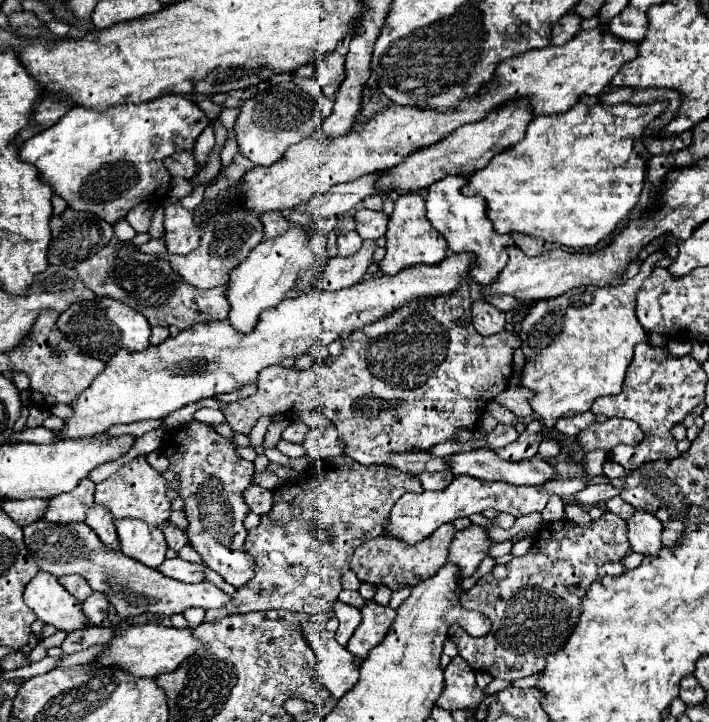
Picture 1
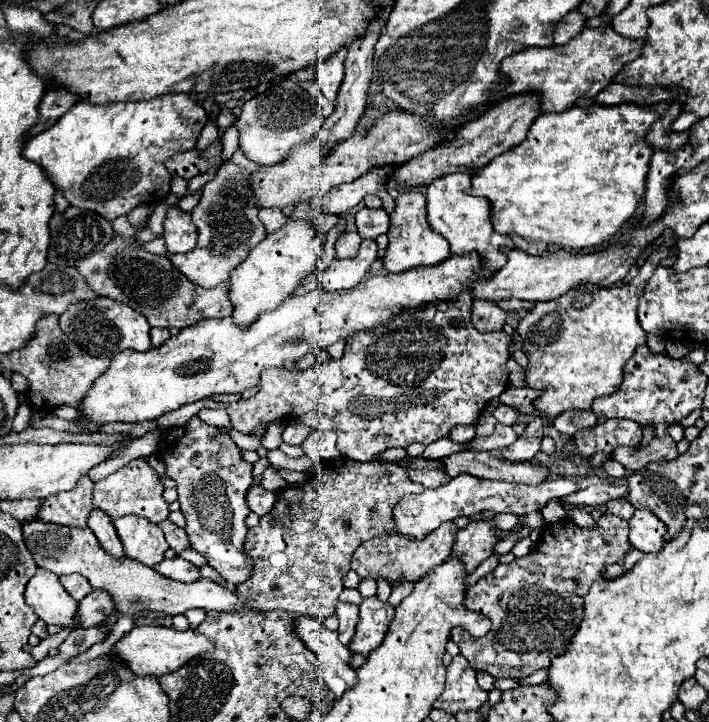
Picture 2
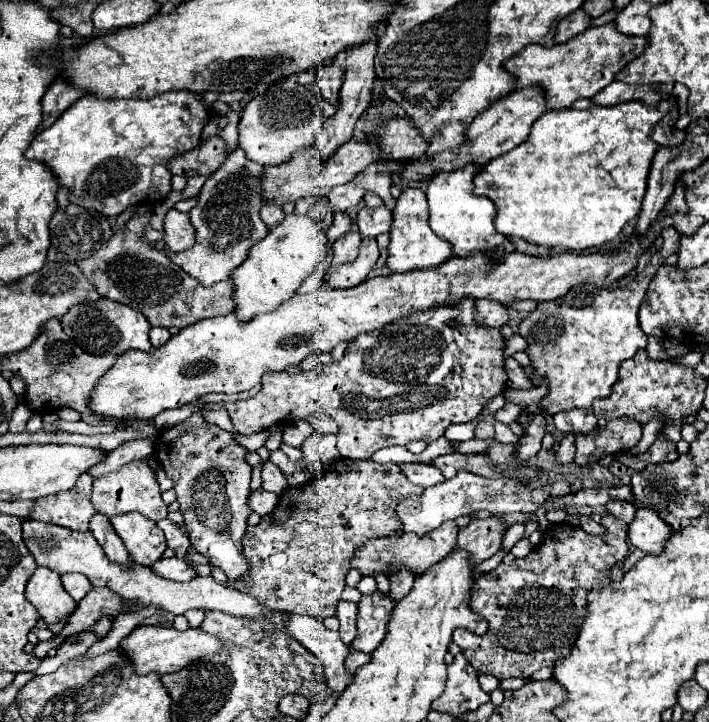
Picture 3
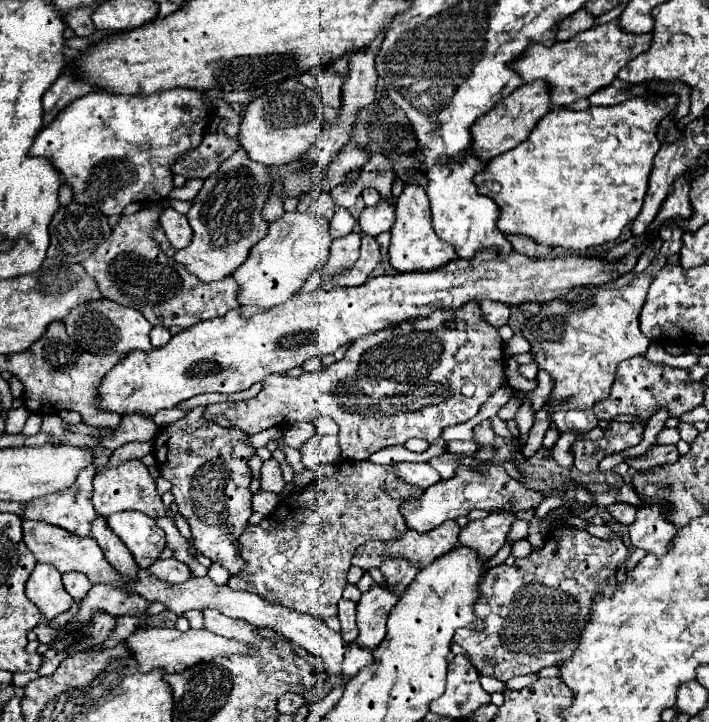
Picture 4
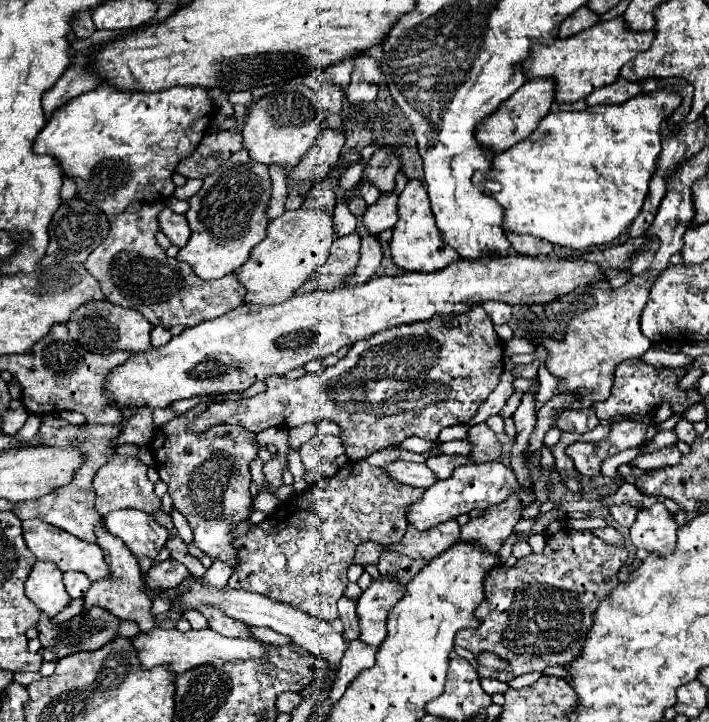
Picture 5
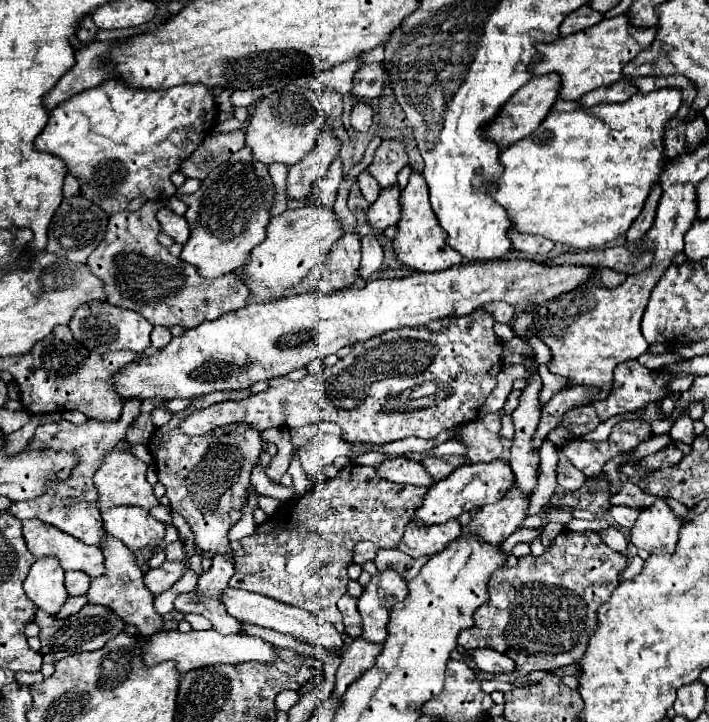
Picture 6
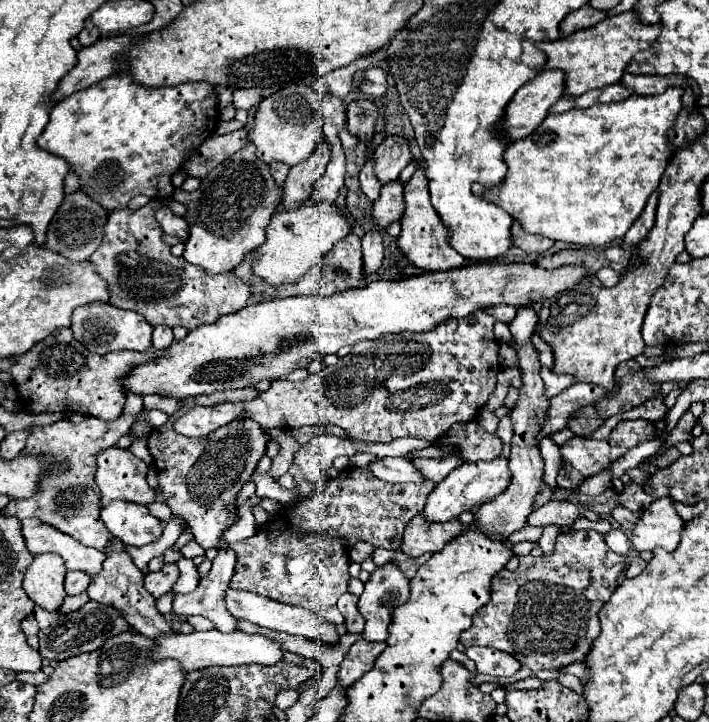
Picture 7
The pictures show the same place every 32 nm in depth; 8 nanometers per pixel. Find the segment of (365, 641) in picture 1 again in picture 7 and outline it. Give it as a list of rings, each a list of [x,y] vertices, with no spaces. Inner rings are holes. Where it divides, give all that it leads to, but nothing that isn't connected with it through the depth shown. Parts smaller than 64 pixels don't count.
[[[386,564],[370,576],[358,600],[358,610],[366,620],[362,632],[364,640],[384,642],[388,638],[392,608],[408,600],[408,582],[410,580],[394,564]]]

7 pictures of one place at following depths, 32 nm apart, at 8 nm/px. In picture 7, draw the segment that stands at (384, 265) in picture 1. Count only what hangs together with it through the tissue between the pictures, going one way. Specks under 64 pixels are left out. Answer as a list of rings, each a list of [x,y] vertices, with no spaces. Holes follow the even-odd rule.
[[[416,170],[408,180],[408,184],[404,186],[404,204],[406,204],[406,210],[400,220],[402,232],[398,234],[398,244],[396,244],[402,256],[410,264],[426,272],[432,272],[432,270],[440,272],[440,270],[458,268],[460,264],[464,264],[464,258],[448,244],[448,230],[440,224],[440,218],[436,216],[436,210],[430,204],[428,180],[424,180],[424,170]]]

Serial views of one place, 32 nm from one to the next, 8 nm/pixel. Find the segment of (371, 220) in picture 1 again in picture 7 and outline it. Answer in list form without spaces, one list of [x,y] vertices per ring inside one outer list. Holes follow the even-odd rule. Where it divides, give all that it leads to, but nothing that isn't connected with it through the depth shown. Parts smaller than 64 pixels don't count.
[[[398,180],[382,186],[380,198],[374,202],[372,212],[370,212],[370,216],[378,228],[388,228],[392,222],[400,220],[400,216],[404,212],[402,188],[404,186]]]

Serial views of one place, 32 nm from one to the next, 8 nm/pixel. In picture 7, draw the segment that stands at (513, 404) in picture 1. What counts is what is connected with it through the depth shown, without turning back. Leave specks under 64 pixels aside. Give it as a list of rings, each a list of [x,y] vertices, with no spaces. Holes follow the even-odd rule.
[[[546,366],[540,368],[540,374],[542,374],[542,380],[544,380],[544,396],[546,398],[552,398],[552,396],[560,394],[564,388],[570,388],[570,386],[577,383],[573,376],[554,374]]]

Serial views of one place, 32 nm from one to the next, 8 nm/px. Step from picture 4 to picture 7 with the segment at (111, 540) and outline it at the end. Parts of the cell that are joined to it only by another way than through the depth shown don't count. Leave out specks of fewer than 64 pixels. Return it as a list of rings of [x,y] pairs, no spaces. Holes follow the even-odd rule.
[[[112,538],[110,544],[106,546],[104,554],[106,554],[104,568],[102,568],[102,572],[100,572],[98,576],[92,578],[92,584],[90,584],[88,590],[86,590],[86,592],[88,592],[88,598],[90,598],[90,600],[96,600],[96,602],[100,602],[100,604],[108,604],[108,606],[116,608],[116,610],[124,616],[124,620],[128,620],[128,624],[130,624],[136,632],[144,634],[146,638],[152,638],[152,640],[154,640],[154,638],[158,638],[158,636],[162,636],[162,634],[170,634],[172,628],[168,626],[168,622],[164,620],[164,616],[156,610],[152,594],[150,594],[150,592],[144,588],[144,584],[142,584],[144,574],[142,574],[140,568],[132,562],[130,554],[126,552],[126,546],[124,546],[120,540]]]

